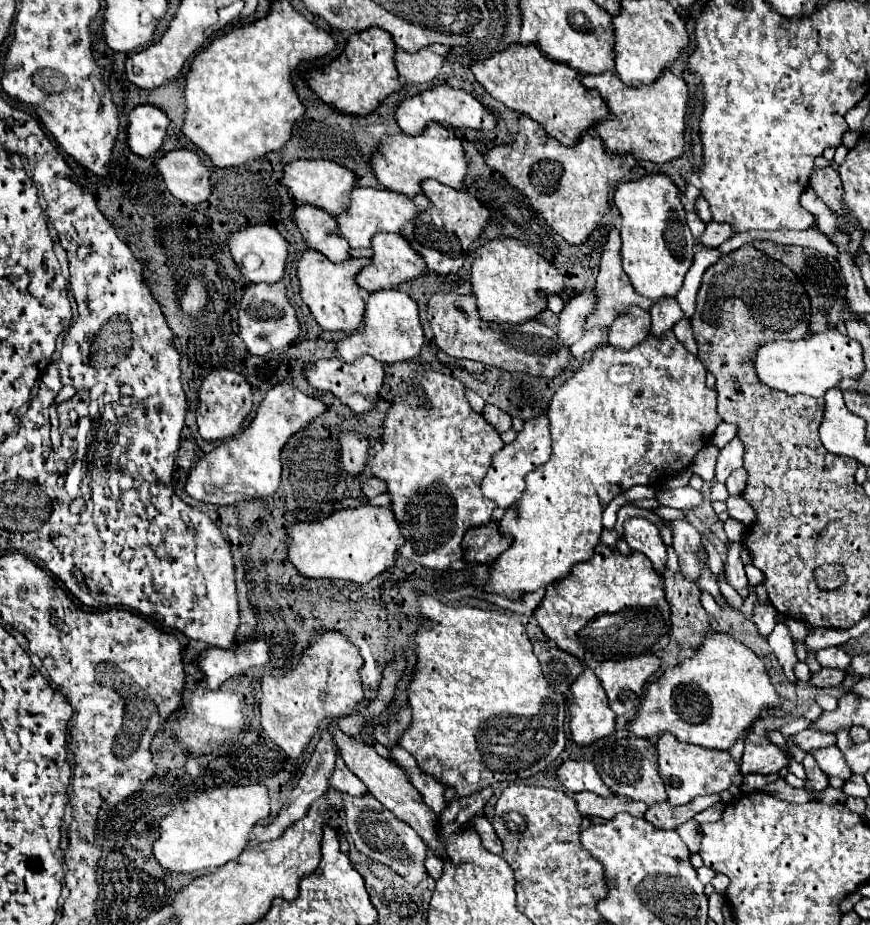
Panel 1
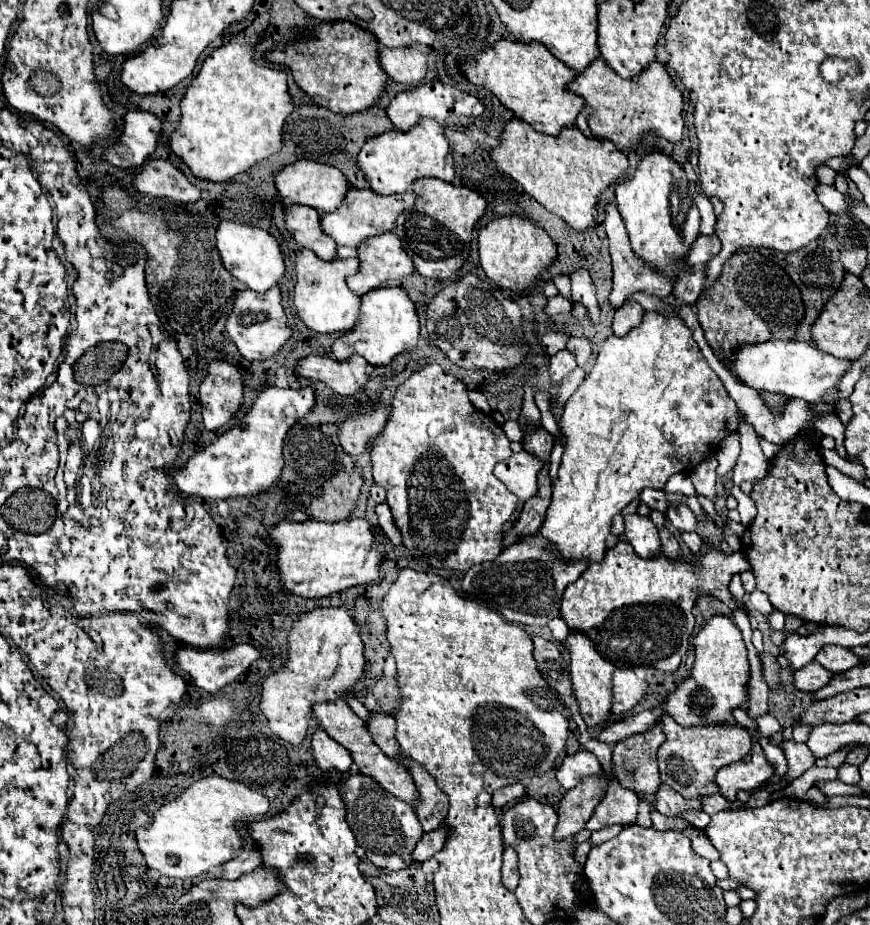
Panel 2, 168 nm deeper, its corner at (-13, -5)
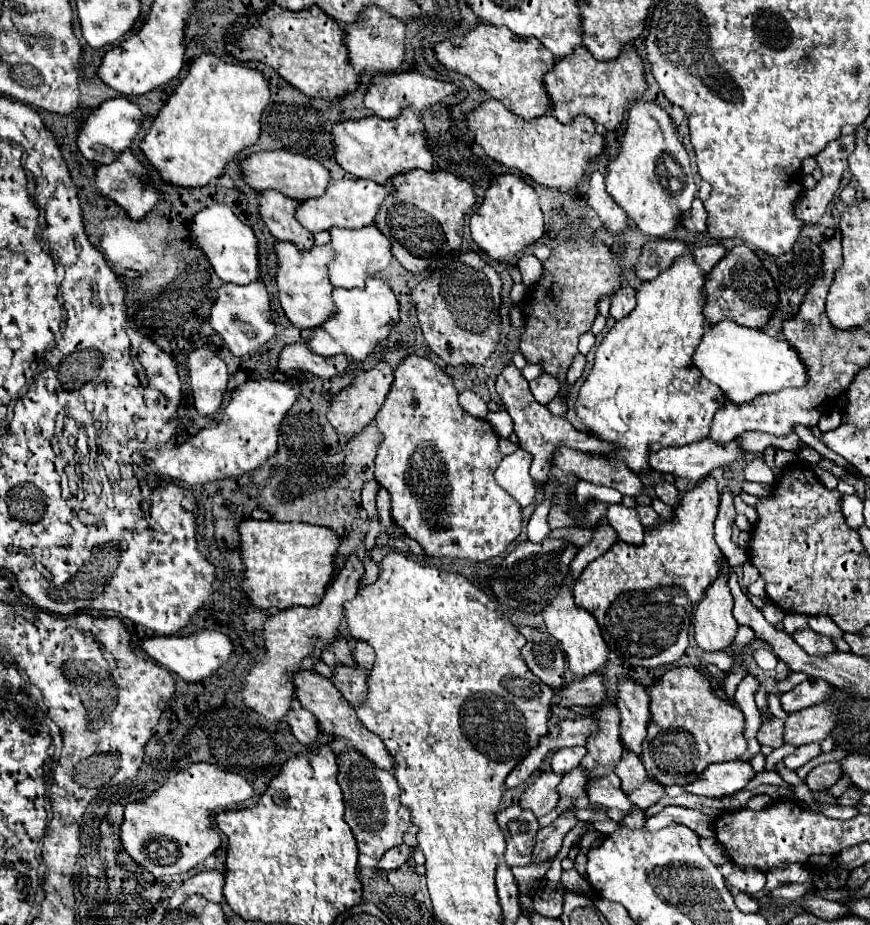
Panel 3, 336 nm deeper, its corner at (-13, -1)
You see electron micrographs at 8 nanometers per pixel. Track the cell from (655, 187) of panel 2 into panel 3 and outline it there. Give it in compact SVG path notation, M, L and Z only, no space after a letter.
M649 102L633 104L629 110L627 132L621 140L621 152L609 164L605 184L613 200L649 238L663 238L681 226L683 214L691 210L697 186L689 156L665 110Z

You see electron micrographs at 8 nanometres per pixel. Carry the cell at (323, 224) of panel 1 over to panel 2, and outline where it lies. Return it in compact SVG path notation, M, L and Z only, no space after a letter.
M289 204L283 208L283 216L285 228L299 246L313 250L323 260L337 258L335 242L331 242L331 238L321 232L317 210L303 204Z

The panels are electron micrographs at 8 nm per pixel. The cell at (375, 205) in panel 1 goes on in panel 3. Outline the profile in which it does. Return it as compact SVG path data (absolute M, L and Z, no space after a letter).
M359 178L333 180L327 188L327 194L323 194L323 198L313 198L311 202L301 202L295 216L313 234L331 230L331 228L363 228L363 226L375 224L375 216L377 216L381 204L391 194L393 194L391 184L381 186L373 180L359 180Z

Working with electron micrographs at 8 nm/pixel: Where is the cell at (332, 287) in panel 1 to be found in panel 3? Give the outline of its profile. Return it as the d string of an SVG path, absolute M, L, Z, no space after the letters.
M279 242L275 246L277 252L277 286L279 286L279 302L287 314L287 318L297 328L319 328L335 314L335 304L331 300L333 284L329 282L329 262L335 258L331 244L313 246L311 250L299 250L293 242Z

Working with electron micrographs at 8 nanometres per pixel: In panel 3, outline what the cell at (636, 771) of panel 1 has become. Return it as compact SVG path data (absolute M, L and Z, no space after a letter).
M623 680L617 692L617 708L621 712L621 742L629 752L641 756L641 744L647 736L647 724L651 720L647 690L631 680Z

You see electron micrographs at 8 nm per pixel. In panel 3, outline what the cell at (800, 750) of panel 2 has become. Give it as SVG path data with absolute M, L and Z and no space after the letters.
M779 718L763 720L757 738L759 738L759 744L767 744L771 748L783 746L785 744L785 740L783 740L783 722Z

